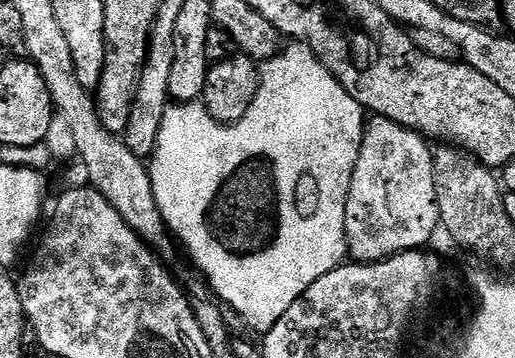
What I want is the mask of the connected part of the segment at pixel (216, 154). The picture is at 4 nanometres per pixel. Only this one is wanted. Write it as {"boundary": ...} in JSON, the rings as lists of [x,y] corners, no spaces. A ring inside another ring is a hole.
{"boundary":[[[291,45],[288,51],[280,50],[262,64],[259,92],[245,117],[241,117],[241,121],[218,123],[202,105],[168,106],[165,121],[161,121],[161,133],[157,137],[155,154],[149,159],[153,193],[157,197],[157,205],[161,209],[163,219],[167,222],[167,230],[180,244],[183,242],[187,246],[192,261],[207,274],[216,291],[227,301],[226,306],[231,306],[253,326],[260,327],[260,332],[266,333],[270,327],[277,325],[277,321],[285,317],[289,305],[293,305],[293,301],[297,301],[301,293],[305,293],[305,289],[313,285],[313,281],[325,277],[325,273],[337,269],[348,258],[345,201],[349,197],[353,169],[361,153],[364,126],[363,106],[353,101],[353,97],[349,97],[349,93],[345,93],[343,86],[329,73],[327,66],[302,45]]]}

